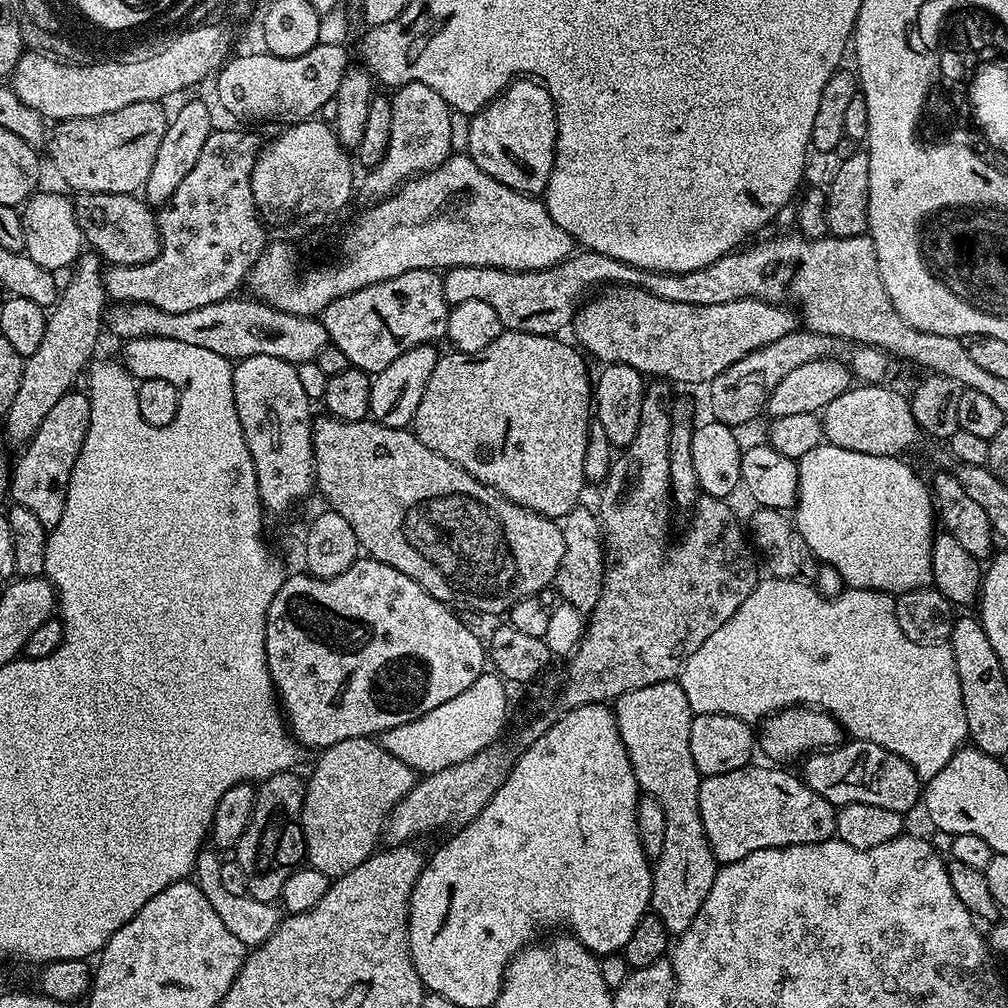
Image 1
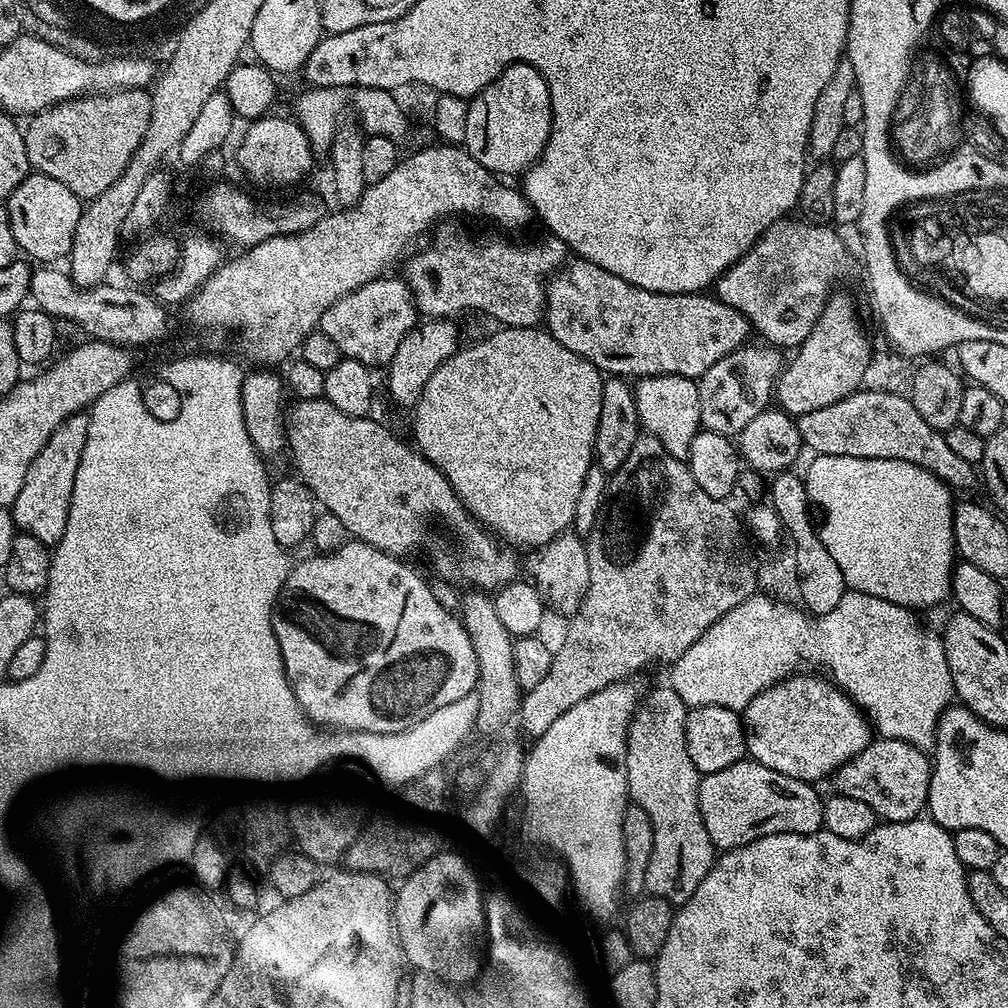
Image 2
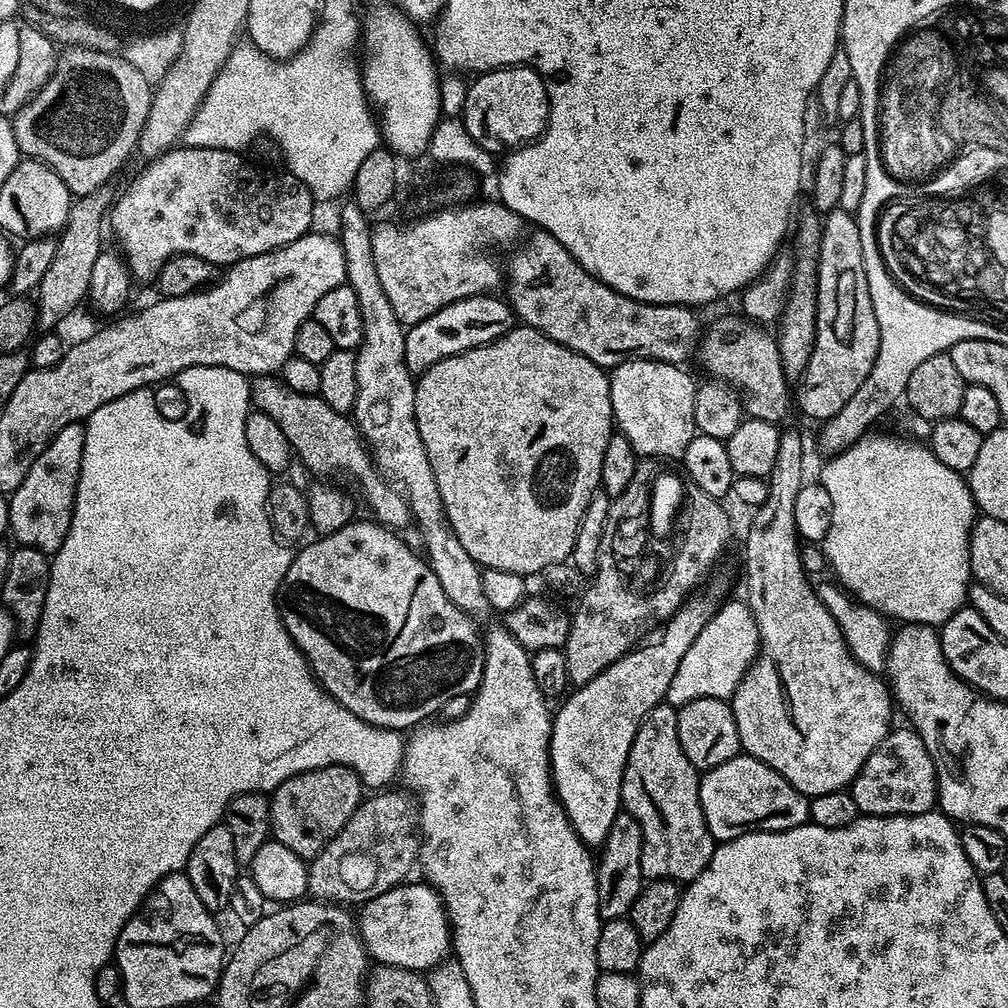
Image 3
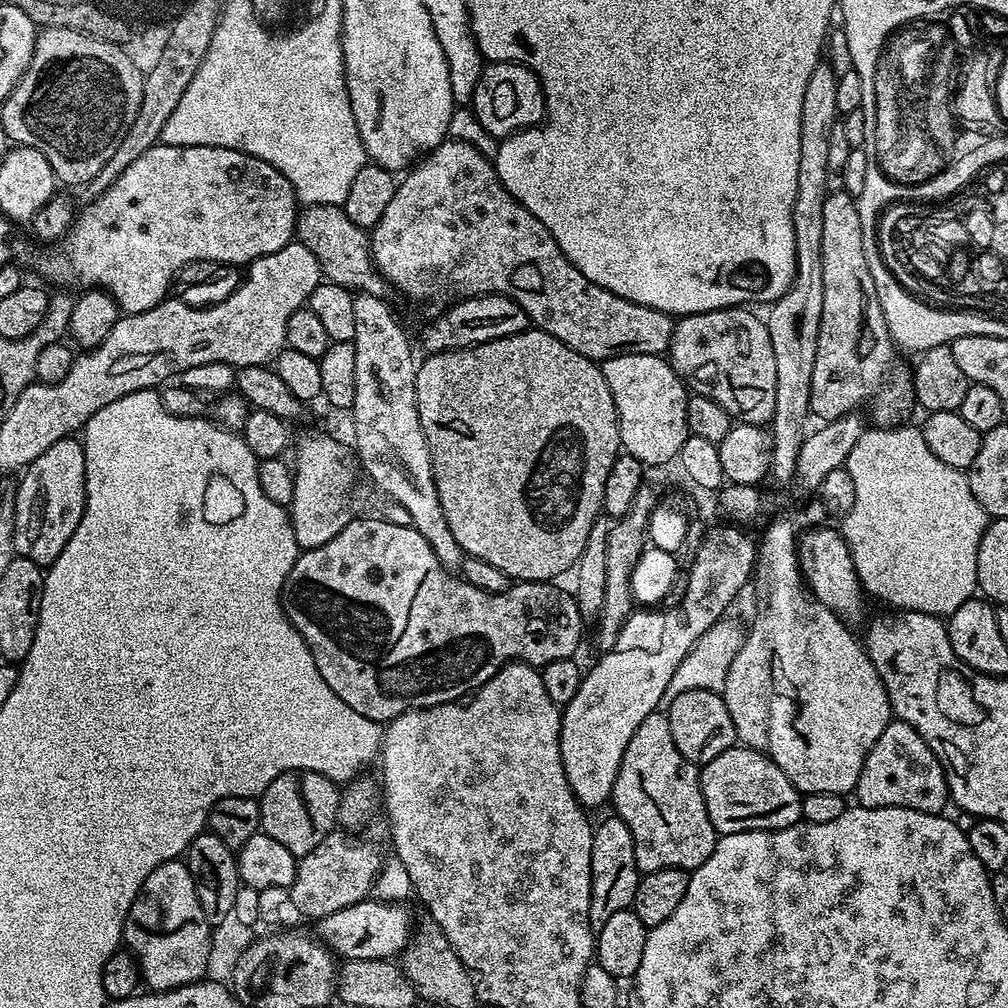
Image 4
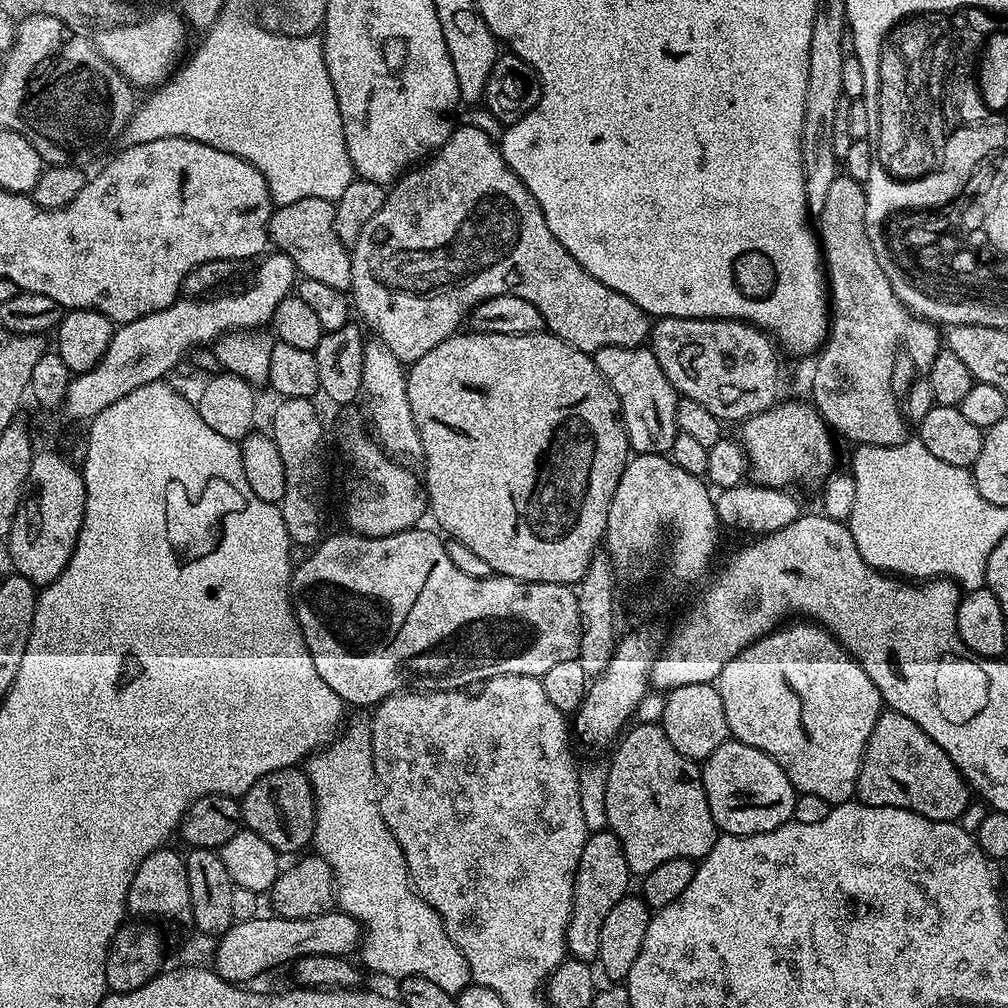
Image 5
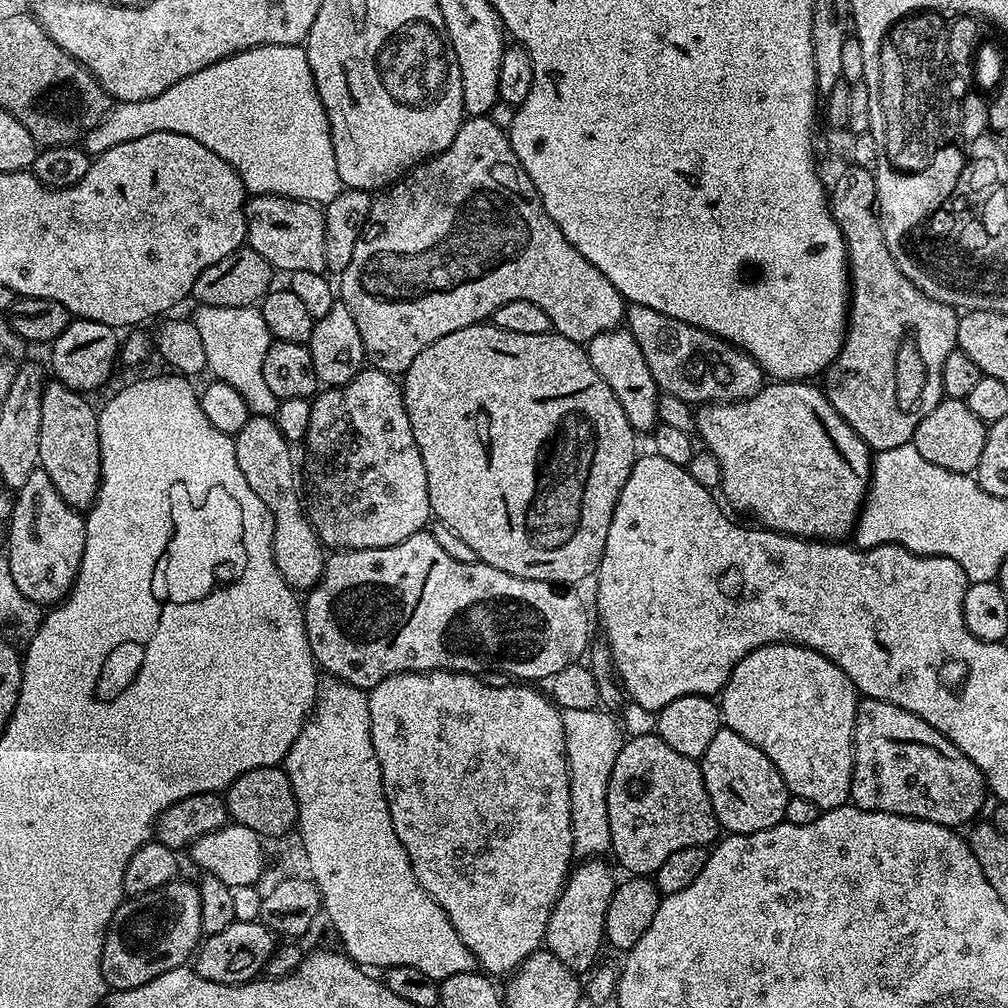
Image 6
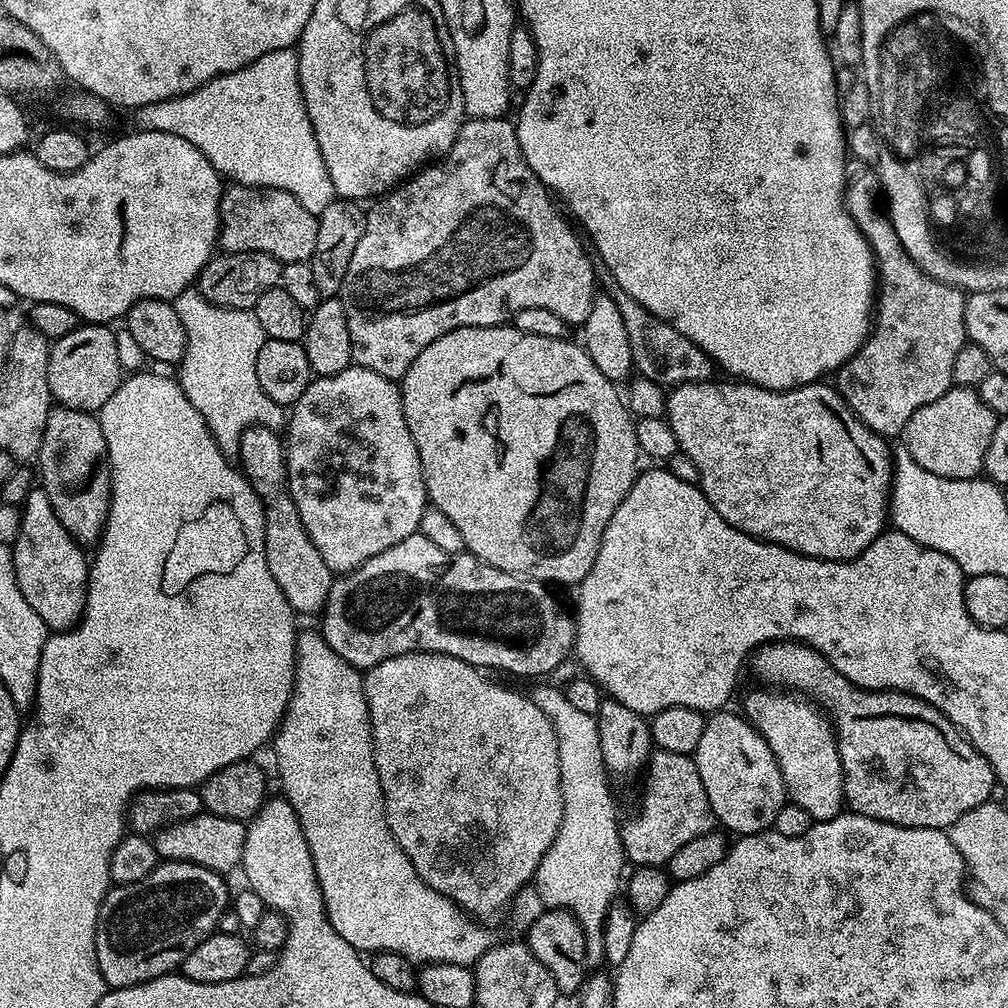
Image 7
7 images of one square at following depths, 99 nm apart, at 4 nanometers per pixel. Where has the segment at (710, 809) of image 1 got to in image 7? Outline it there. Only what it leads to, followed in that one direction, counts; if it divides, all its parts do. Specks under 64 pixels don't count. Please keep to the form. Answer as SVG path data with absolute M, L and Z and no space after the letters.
M729 710L713 712L704 721L702 739L698 741L694 759L698 778L706 786L712 813L729 833L753 836L756 832L771 829L778 818L778 810L786 803L784 779L776 755L761 738L755 726L743 715Z

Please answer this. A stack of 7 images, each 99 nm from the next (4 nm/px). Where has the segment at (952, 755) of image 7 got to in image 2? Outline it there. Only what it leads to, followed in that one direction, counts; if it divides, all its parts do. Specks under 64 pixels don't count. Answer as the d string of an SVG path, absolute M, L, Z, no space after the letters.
M873 739L871 744L862 750L850 762L846 762L831 777L835 795L846 798L858 798L858 802L866 802L870 810L876 812L877 817L884 822L906 822L917 819L927 809L930 778L932 777L932 760L929 753L922 748L915 748L901 740Z

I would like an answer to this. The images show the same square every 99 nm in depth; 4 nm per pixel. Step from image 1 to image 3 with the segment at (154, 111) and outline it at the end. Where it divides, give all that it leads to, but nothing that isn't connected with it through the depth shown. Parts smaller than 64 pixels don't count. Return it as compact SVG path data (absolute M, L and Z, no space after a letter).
M65 47L63 51L57 55L56 69L50 74L50 78L37 90L30 100L27 100L23 106L11 117L12 129L14 130L14 138L18 142L21 153L25 157L33 160L40 160L50 170L54 170L54 174L58 174L58 178L62 178L62 182L66 182L69 192L73 197L85 196L94 190L98 190L113 178L112 175L123 166L128 160L131 152L137 151L140 143L140 135L142 134L142 126L146 122L146 118L150 114L150 102L152 101L153 85L135 69L130 62L123 59L121 55L112 55L110 53L100 53L98 50L86 50L85 48Z

